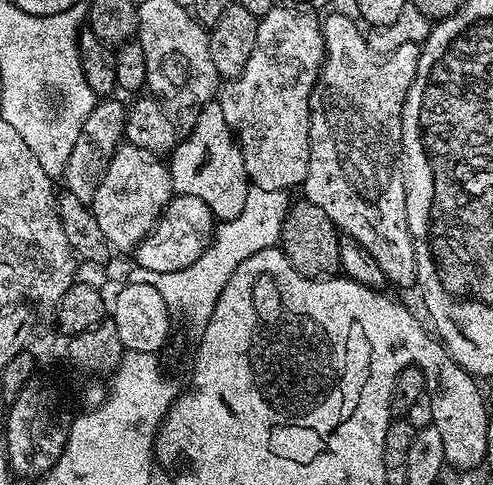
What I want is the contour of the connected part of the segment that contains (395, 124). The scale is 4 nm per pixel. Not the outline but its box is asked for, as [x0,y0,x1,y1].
[300,16,422,289]

